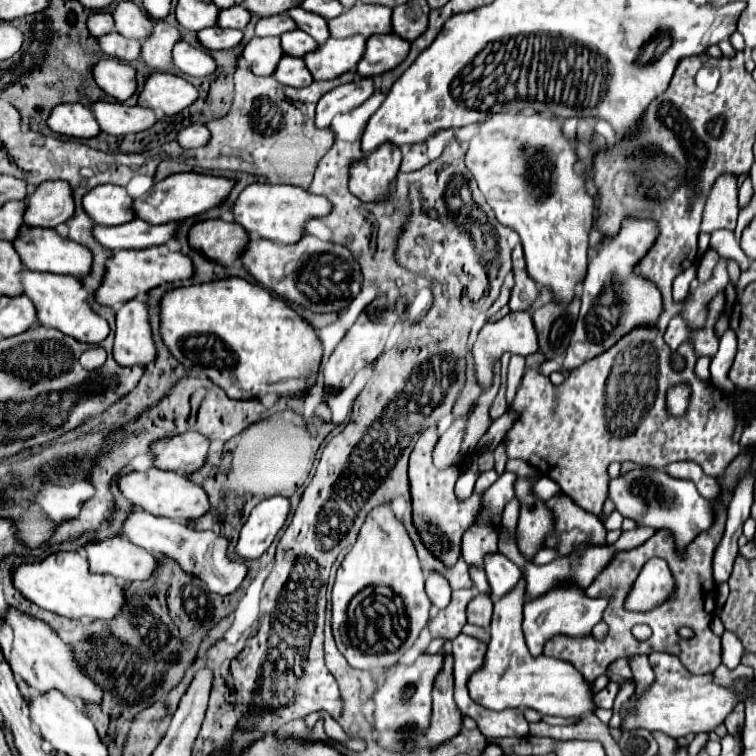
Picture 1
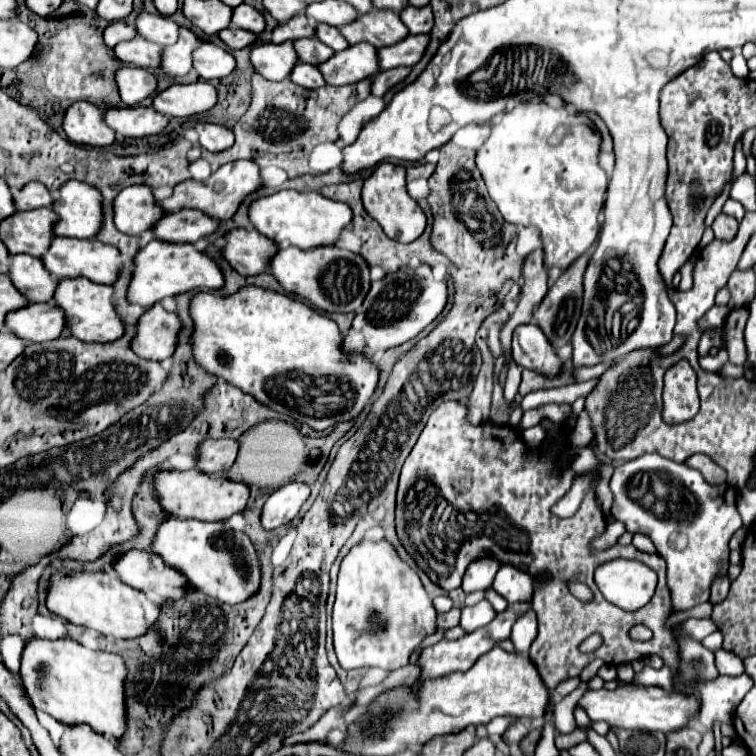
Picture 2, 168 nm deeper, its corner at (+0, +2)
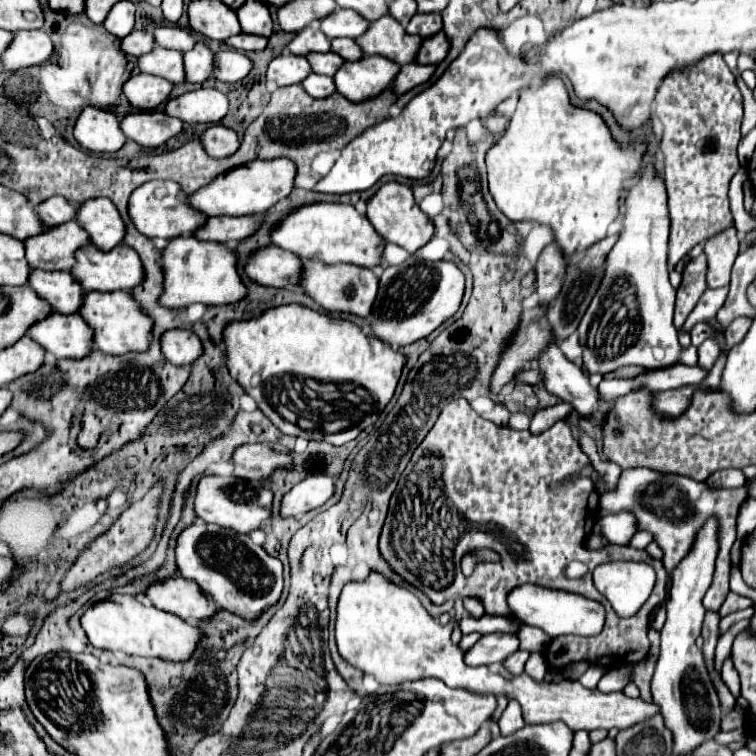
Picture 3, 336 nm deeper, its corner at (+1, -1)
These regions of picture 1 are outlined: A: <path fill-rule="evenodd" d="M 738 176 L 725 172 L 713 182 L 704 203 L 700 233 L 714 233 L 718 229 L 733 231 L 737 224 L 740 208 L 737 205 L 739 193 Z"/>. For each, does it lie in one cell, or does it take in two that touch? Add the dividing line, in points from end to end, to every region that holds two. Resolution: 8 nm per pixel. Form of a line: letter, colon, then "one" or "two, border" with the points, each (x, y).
A: one

